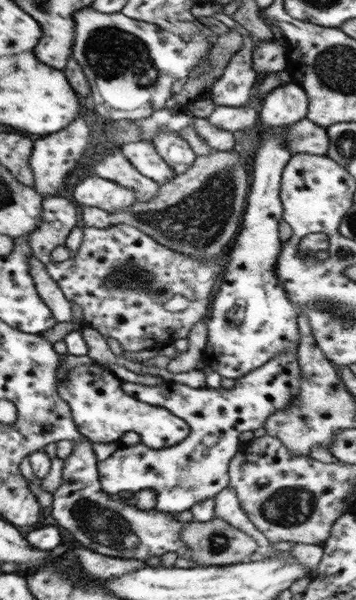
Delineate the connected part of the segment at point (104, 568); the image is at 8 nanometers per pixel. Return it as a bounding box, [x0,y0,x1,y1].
[68,548,146,580]

